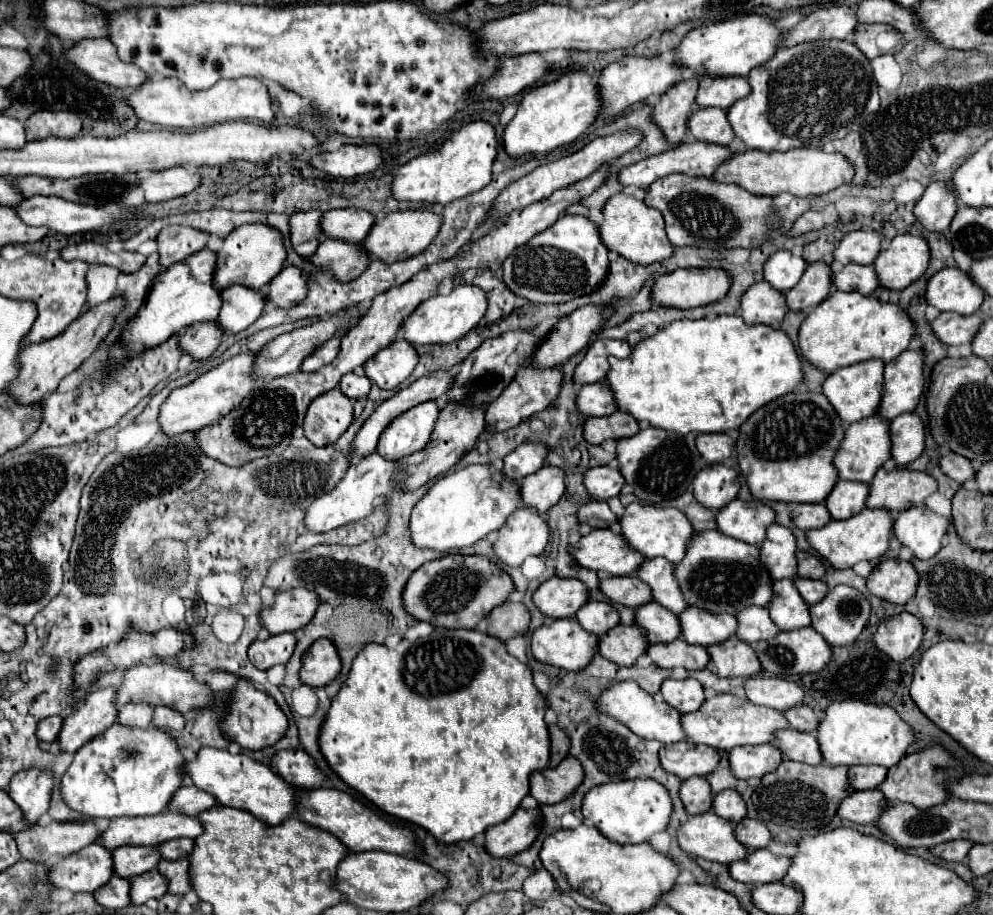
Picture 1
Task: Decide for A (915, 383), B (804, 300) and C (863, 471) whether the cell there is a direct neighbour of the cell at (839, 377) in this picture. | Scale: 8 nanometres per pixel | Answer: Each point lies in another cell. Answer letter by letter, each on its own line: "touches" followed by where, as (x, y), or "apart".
A: touches (883, 387)
B: apart
C: touches (862, 418)

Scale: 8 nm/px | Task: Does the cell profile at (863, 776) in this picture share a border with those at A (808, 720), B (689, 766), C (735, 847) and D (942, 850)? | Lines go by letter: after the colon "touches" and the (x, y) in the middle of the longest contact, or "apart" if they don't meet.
A: apart
B: apart
C: apart
D: apart

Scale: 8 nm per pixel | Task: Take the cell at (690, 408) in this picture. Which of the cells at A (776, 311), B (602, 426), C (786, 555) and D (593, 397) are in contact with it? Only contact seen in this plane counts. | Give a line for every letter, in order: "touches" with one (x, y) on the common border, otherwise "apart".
A: touches (753, 323)
B: touches (632, 415)
C: apart
D: touches (613, 394)

